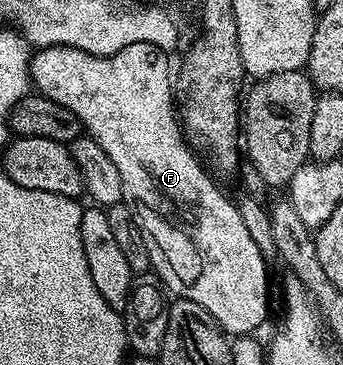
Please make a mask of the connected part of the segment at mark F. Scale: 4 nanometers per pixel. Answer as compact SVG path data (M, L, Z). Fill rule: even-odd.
M136 42L132 46L120 50L120 54L112 54L111 56L93 56L84 50L76 50L68 46L39 48L30 57L30 79L33 87L41 95L52 98L52 102L60 102L60 106L68 106L68 110L72 110L72 114L76 114L76 118L80 118L85 135L91 136L96 142L100 142L100 146L104 149L104 154L108 154L108 158L112 158L112 163L116 166L116 170L120 170L122 199L131 212L134 213L138 224L142 227L147 239L146 245L150 251L150 262L153 271L156 273L157 279L164 285L167 293L173 294L180 300L196 302L196 306L204 306L204 310L208 310L208 314L212 314L212 318L221 326L223 332L231 337L249 336L257 333L257 328L265 322L266 315L270 312L270 276L266 273L267 257L260 250L260 246L256 246L256 242L252 242L252 234L248 234L248 226L244 226L244 218L240 218L240 210L237 203L233 199L230 201L214 185L213 178L215 179L215 177L207 171L203 161L196 155L195 149L188 143L187 137L180 127L179 117L176 115L176 101L172 87L172 68L170 72L170 60L166 56L169 55L163 49L157 48L155 44L149 44L148 42Z

